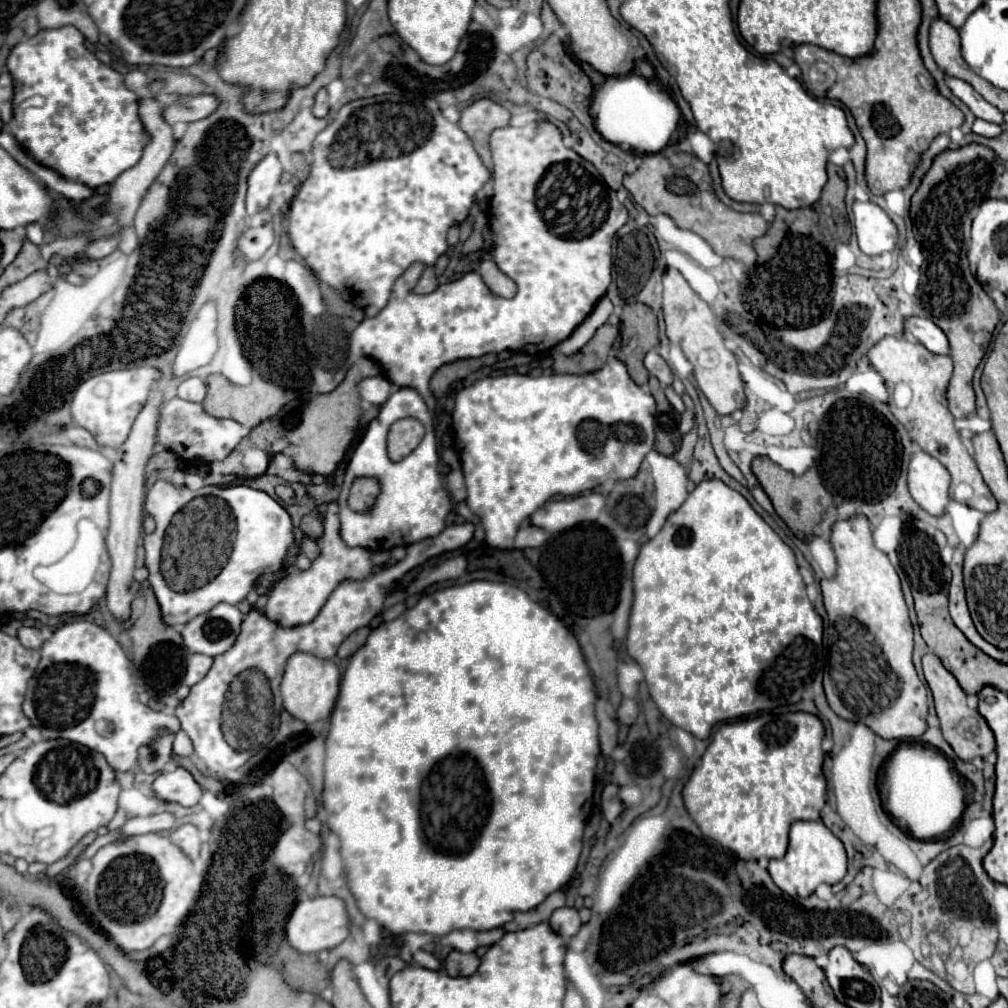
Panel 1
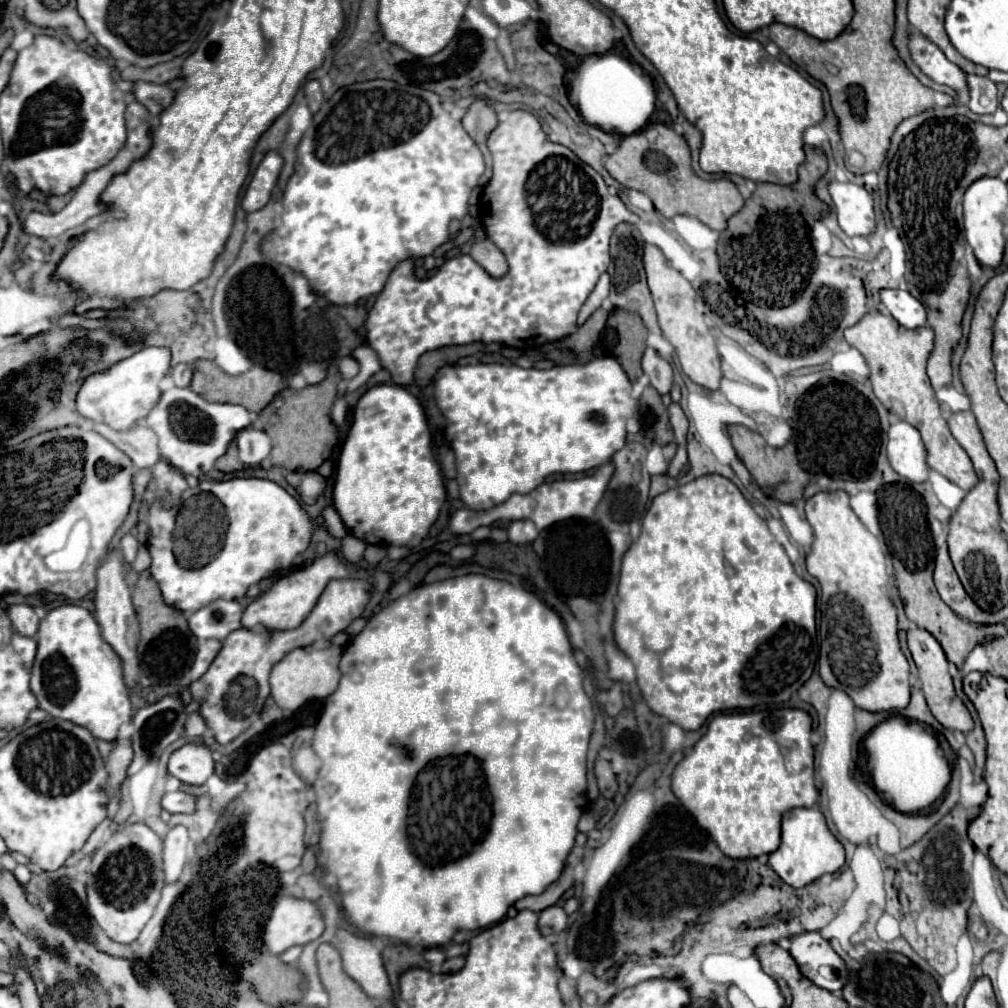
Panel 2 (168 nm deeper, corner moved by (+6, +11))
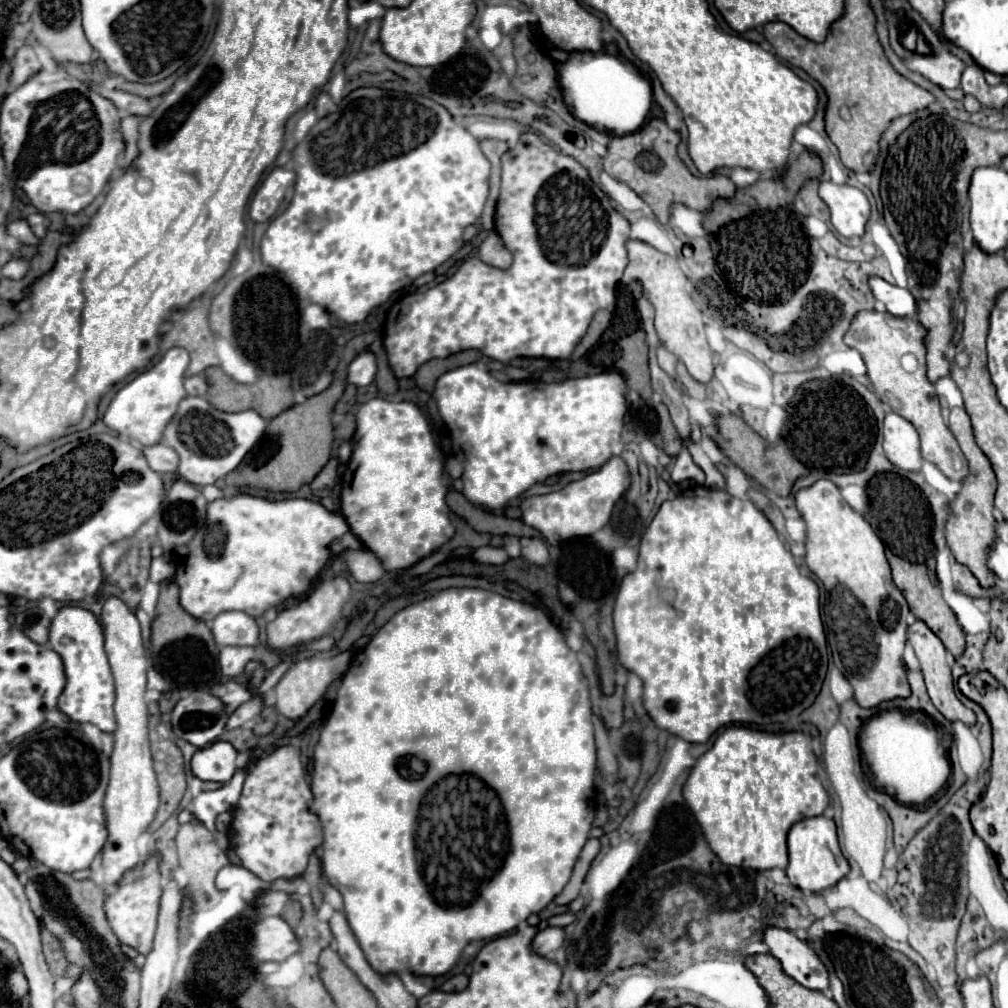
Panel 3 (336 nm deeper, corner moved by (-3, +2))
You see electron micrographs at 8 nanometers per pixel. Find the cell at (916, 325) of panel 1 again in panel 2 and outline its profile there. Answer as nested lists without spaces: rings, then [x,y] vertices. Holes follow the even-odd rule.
[[[885,289],[881,291],[881,303],[905,329],[919,329],[927,325],[925,307],[907,291]]]

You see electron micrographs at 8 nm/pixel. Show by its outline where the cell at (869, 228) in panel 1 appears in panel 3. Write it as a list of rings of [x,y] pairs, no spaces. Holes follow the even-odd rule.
[[[822,180],[818,194],[830,208],[832,224],[838,234],[846,238],[864,234],[864,226],[870,218],[870,202],[858,188]]]

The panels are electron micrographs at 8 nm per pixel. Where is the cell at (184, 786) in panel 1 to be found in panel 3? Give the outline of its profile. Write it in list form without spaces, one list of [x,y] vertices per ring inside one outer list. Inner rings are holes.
[[[212,742],[208,748],[202,748],[194,754],[192,772],[202,780],[224,784],[238,770],[236,756],[238,750],[230,742]]]

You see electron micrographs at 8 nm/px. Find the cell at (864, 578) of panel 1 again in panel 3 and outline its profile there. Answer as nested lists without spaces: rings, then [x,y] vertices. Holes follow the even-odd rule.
[[[822,478],[812,486],[794,492],[794,502],[802,514],[802,520],[806,522],[806,566],[820,578],[828,592],[828,602],[824,604],[826,638],[834,654],[834,664],[842,670],[842,674],[846,674],[854,688],[854,700],[864,708],[874,708],[884,700],[910,696],[906,668],[902,662],[906,644],[906,618],[910,610],[902,592],[892,582],[880,538],[874,534],[872,526],[846,504],[832,480]]]

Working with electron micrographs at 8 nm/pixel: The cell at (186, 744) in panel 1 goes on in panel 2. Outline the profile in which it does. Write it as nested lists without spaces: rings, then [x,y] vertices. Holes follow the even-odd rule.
[[[191,713],[185,721],[185,733],[187,737],[199,737],[205,733],[205,723],[201,721],[201,715],[199,713]]]

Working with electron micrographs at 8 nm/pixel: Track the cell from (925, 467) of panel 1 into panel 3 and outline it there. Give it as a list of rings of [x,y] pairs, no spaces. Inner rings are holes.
[[[886,412],[884,418],[884,454],[902,470],[920,470],[922,454],[918,432],[908,420],[894,412]]]

